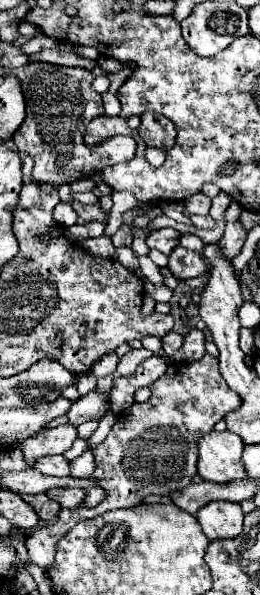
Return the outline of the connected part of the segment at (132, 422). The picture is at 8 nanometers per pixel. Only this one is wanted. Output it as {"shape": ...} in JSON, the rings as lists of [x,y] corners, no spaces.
{"shape":[[[204,354],[202,360],[190,364],[170,364],[166,374],[158,378],[150,390],[152,396],[142,404],[134,402],[126,412],[122,412],[106,440],[92,448],[96,460],[96,472],[92,478],[100,480],[100,488],[104,488],[108,496],[96,508],[62,508],[55,524],[44,526],[42,530],[38,528],[28,536],[26,548],[34,564],[48,568],[54,562],[56,542],[84,518],[94,518],[108,510],[132,508],[142,504],[150,494],[168,496],[186,488],[196,474],[198,440],[242,402],[240,396],[230,390],[226,380],[222,380],[218,358],[210,354]]]}

